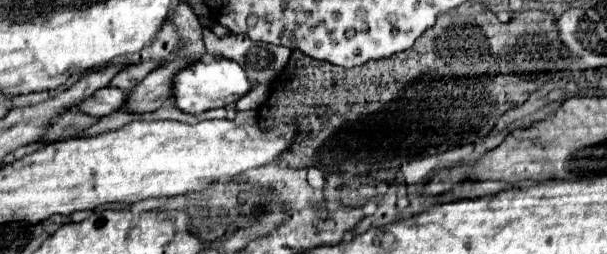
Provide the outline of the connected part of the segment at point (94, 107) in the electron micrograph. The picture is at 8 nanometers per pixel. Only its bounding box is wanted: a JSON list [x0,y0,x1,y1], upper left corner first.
[77,88,129,118]

